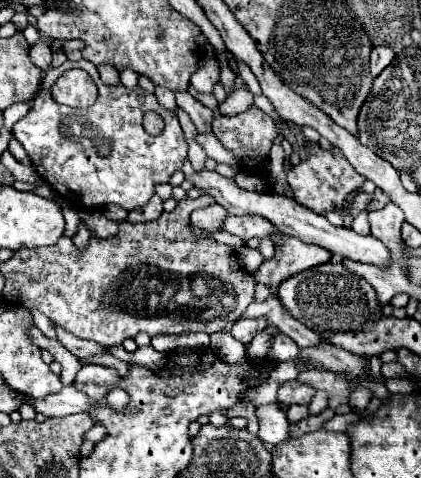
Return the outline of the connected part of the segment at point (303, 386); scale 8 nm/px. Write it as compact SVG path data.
M288 381L278 389L278 403L284 407L290 407L294 403L298 405L308 405L314 397L314 389L310 383L300 383L300 381Z

